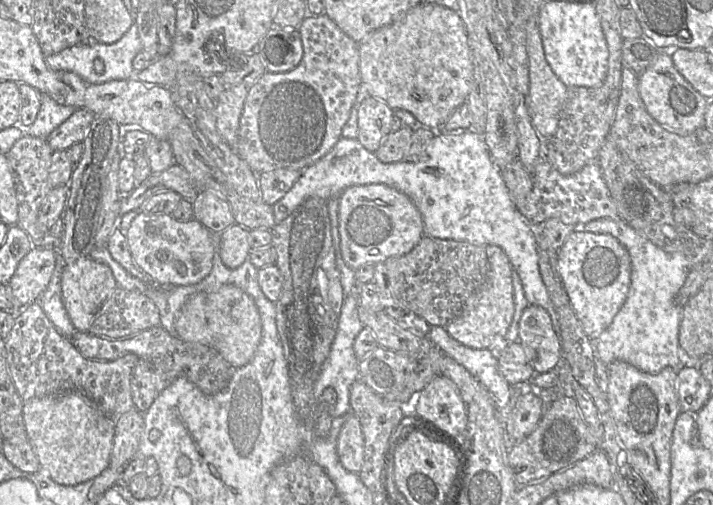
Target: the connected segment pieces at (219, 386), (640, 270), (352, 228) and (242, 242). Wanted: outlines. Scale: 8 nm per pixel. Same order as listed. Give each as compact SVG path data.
M157 326L136 335L123 338L103 338L89 332L79 332L71 340L80 353L89 359L114 361L127 354L135 354L138 362L131 376L131 393L135 409L144 414L158 395L175 379L186 377L206 395L215 395L225 390L236 370L215 349L181 340Z
M600 218L578 228L617 238L627 249L631 261L627 298L611 325L594 341L598 358L607 366L614 361L623 361L649 374L659 373L665 368L678 371L682 368L679 331L683 308L677 306L674 299L691 270L684 254L665 252L621 218Z
M385 184L346 188L339 197L340 249L348 267L357 270L367 263L384 262L409 253L422 239L423 219L404 193Z
M234 223L218 235L218 252L223 264L236 269L249 259L249 230Z

